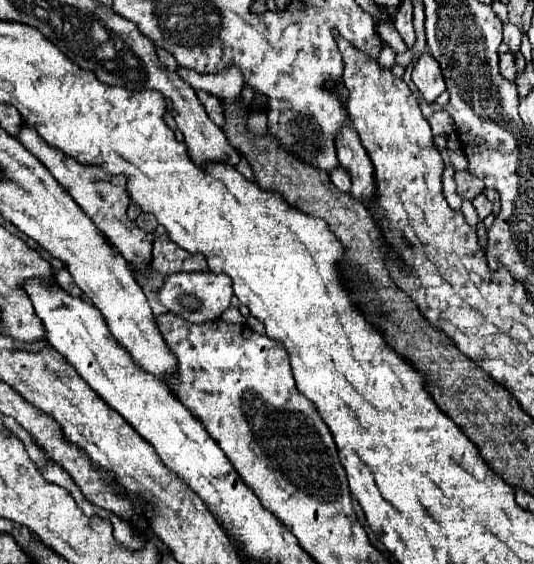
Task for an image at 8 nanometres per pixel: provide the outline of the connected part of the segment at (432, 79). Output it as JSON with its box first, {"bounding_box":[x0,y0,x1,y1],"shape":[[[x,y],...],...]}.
{"bounding_box":[413,54,445,102],"shape":[[[423,54],[413,66],[413,84],[419,88],[427,102],[435,102],[435,98],[445,90],[439,64],[429,54]]]}

